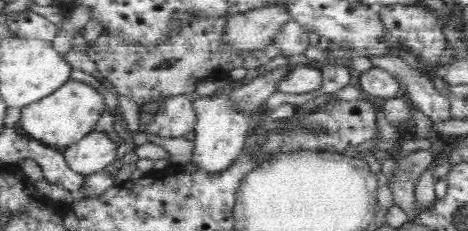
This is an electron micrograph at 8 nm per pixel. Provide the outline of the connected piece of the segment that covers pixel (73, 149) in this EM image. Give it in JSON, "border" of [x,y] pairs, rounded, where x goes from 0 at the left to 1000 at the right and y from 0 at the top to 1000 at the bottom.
{"border":[[[197,571],[132,662],[154,745],[188,766],[224,745],[226,719],[252,684],[252,623],[254,606],[235,602],[226,576]]]}

